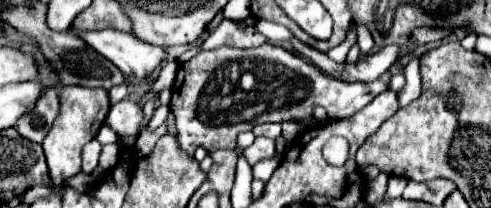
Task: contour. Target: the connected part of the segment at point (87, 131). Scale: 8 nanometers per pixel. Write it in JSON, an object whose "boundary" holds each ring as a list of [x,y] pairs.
{"boundary":[[[70,85],[59,89],[60,113],[44,139],[42,147],[48,161],[50,179],[56,187],[60,187],[68,177],[80,173],[80,151],[82,147],[92,141],[106,121],[106,115],[110,111],[110,99],[108,91],[98,88],[88,88],[79,85]]]}

